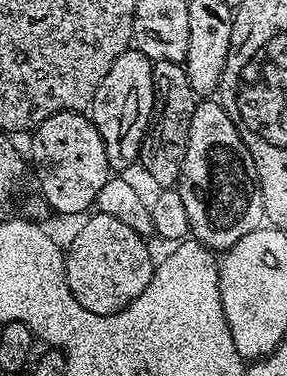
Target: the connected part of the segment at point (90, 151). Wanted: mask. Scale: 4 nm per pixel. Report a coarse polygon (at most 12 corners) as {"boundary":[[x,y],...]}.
{"boundary":[[61,111],[33,128],[47,208],[81,216],[112,176],[94,122]]}

